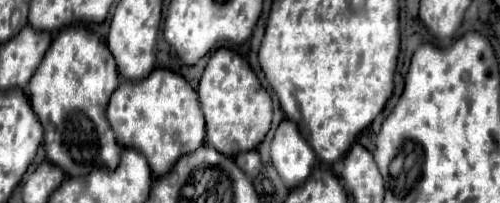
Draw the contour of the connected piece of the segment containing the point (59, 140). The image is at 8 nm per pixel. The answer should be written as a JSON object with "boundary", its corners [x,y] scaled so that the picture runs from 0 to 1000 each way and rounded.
{"boundary":[[[142,123],[110,172],[82,320],[66,360],[50,458],[58,468],[62,527],[70,537],[90,645],[86,714],[90,714],[94,793],[118,813],[138,872],[166,872],[182,833],[194,833],[198,813],[214,813],[218,833],[230,833],[230,813],[238,803],[242,714],[230,695],[230,655],[214,586],[214,507],[234,429],[238,429],[238,360],[234,360],[230,281],[214,241],[214,212],[194,163],[178,153],[170,123]]]}

